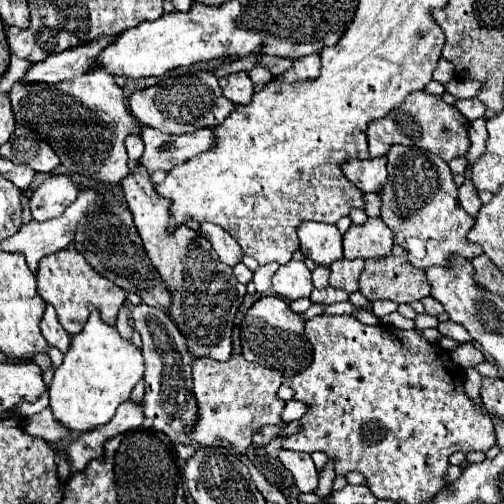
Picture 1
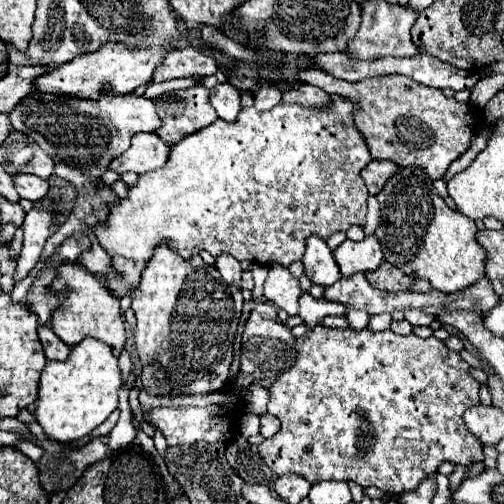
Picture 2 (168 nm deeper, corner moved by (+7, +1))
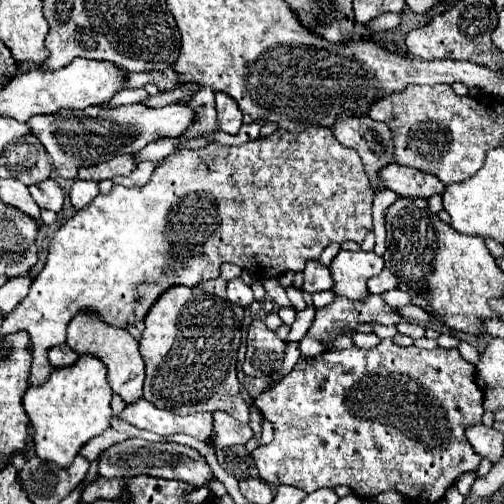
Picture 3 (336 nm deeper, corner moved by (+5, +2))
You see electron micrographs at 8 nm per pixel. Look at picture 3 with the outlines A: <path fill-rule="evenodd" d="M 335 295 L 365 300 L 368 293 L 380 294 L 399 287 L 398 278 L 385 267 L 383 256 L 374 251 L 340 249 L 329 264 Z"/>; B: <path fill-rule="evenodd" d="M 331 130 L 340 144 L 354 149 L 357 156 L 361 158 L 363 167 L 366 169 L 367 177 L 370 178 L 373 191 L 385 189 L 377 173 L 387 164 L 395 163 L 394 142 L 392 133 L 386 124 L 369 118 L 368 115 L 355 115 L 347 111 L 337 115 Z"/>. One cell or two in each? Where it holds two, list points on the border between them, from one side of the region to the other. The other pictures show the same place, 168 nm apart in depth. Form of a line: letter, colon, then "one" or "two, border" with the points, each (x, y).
A: two, border (384, 266), (366, 282), (368, 292)
B: one

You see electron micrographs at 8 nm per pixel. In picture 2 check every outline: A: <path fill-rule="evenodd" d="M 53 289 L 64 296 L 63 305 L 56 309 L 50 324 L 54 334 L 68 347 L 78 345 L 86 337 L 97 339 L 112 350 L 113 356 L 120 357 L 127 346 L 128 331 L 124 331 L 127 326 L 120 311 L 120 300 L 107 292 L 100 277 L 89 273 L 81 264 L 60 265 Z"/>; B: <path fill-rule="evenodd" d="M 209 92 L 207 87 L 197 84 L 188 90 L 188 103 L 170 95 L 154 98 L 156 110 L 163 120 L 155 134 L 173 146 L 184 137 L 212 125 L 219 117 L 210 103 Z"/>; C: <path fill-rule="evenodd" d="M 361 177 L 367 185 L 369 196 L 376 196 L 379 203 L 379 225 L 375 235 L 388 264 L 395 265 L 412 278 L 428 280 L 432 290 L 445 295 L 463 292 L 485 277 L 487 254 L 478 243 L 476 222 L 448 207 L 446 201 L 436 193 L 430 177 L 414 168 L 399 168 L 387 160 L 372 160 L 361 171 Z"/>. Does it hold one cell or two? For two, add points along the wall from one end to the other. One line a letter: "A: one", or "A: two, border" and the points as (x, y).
A: one
B: one
C: two, border (399, 168), (387, 182), (374, 195)

